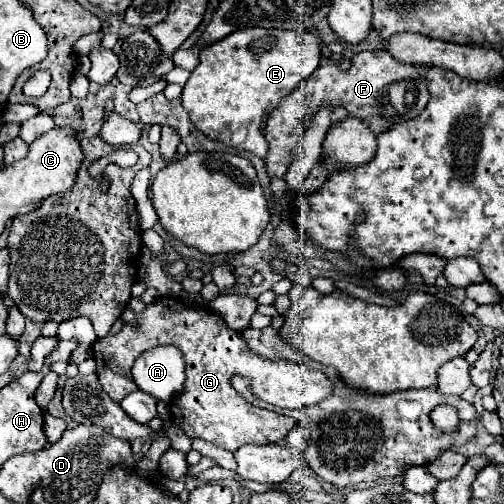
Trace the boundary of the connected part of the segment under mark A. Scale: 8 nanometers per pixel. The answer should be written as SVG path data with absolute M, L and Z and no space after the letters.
M155 346L143 352L133 364L133 380L147 394L157 400L171 402L185 382L185 358L179 348Z

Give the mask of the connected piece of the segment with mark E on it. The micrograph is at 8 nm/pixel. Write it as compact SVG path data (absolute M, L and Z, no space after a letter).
M245 28L237 30L231 36L203 48L199 52L199 64L191 72L187 84L183 86L181 102L183 108L189 112L191 122L211 140L223 142L232 148L239 148L245 152L253 152L261 160L265 160L267 154L267 140L265 140L265 124L269 114L279 106L279 102L289 96L293 90L297 90L301 84L307 82L307 78L315 72L319 66L321 56L321 40L317 38L319 50L293 50L295 44L303 42L315 42L315 34L305 30L267 30L267 28Z

